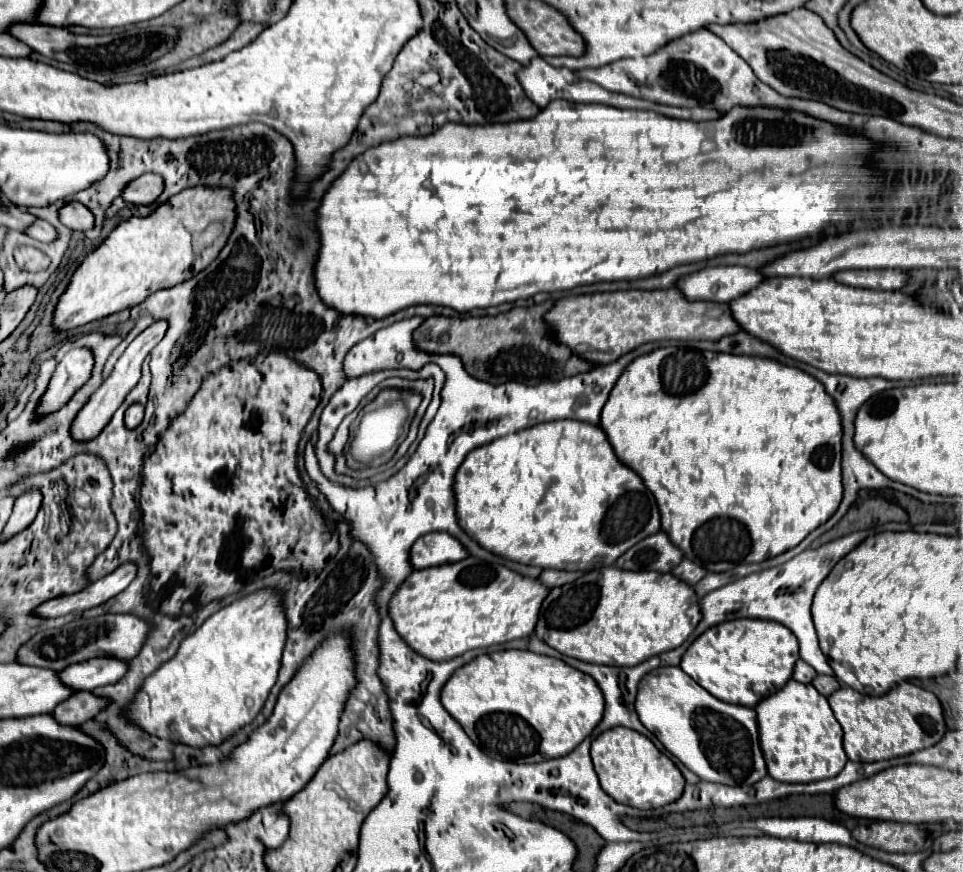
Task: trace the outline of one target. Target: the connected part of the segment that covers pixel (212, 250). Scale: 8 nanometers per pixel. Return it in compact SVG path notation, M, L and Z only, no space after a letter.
M227 186L185 188L149 216L131 216L75 270L55 310L55 326L71 330L113 312L141 304L149 294L185 282L205 270L223 250L235 228L237 204Z

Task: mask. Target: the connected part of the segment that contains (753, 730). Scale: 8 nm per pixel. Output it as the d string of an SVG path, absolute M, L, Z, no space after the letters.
M677 666L649 672L639 682L635 710L641 724L701 780L725 786L753 786L767 776L767 764L759 746L757 716L753 708L737 708L713 700L691 676Z

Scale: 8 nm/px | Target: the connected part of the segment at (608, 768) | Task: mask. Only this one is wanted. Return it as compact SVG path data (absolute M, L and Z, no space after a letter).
M617 726L603 732L591 744L591 758L601 788L619 804L627 804L639 810L649 810L649 804L653 808L661 808L675 802L685 790L685 778L679 768L669 758L665 758L649 738L635 730Z

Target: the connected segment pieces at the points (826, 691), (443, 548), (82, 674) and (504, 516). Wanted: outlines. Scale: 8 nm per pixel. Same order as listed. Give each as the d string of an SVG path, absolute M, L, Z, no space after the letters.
M817 676L811 684L813 684L813 686L817 688L817 692L823 694L823 696L831 696L837 688L841 688L841 684L839 684L839 680L837 680L835 676Z
M447 532L425 534L411 548L411 564L417 570L459 562L465 560L467 556L469 556L467 548Z
M103 656L103 658L91 658L85 662L71 664L63 672L59 672L61 680L69 684L73 690L95 690L99 686L115 684L119 682L129 670L127 660L119 660L113 656Z
M553 420L553 422L543 422L537 426L531 426L527 430L519 430L513 434L507 434L503 438L497 438L485 446L479 446L477 450L469 452L465 462L459 466L455 474L455 498L457 498L457 518L461 528L477 540L485 550L513 560L521 564L531 564L531 566L541 566L541 568L557 568L557 570L597 570L601 566L613 566L615 560L625 554L631 546L641 542L643 538L655 534L661 530L661 516L659 508L655 502L655 496L649 492L649 488L643 484L641 476L629 466L625 466L613 452L605 432L601 426L593 426L589 422L579 422L579 420Z

